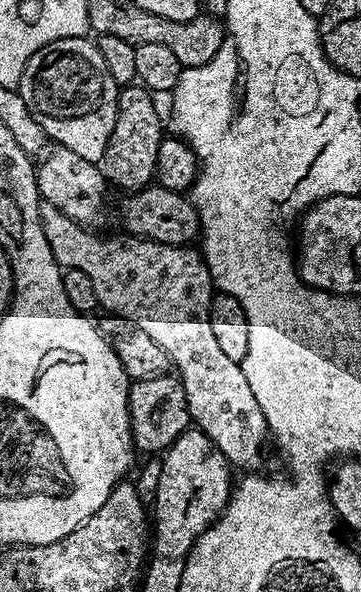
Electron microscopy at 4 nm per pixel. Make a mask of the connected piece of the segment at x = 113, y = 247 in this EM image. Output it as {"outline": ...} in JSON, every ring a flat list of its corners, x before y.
{"outline":[[45,202,40,203,40,218,44,226,44,238,48,238,48,246,52,246,52,254,59,266,63,270,84,270,84,274,88,274,88,279,92,281,92,290,96,290,99,305,103,309,106,307,111,317,123,316,131,320,134,328,144,330,144,334,148,334,148,338,152,338,152,342,156,342,156,346,168,354,173,371,182,381,186,408,190,412,193,427,202,431,222,451,227,464,235,469,261,469,258,467,262,464,262,443,268,440,270,427,264,418,264,410,260,410,260,402,256,402,256,394,252,394,252,386,248,386,248,378,244,378,242,365,232,362,232,358,221,352,212,334,210,304,216,289,205,255,194,246,161,244,141,238,113,240,110,236,97,236,97,231,78,224,68,218,68,214]]}

